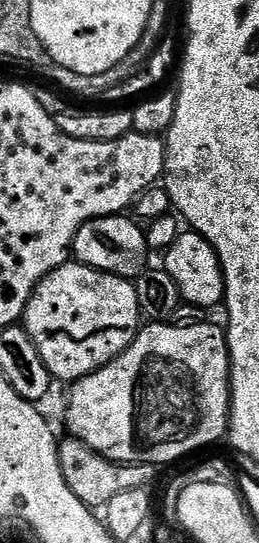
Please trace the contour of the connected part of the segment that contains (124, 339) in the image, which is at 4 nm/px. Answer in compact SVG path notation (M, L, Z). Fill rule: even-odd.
M76 260L55 268L55 272L48 274L37 285L23 319L23 328L31 336L43 364L49 369L50 379L57 381L58 378L64 384L78 382L83 376L103 368L119 357L133 343L142 325L143 315L139 308L137 287L130 279L84 266Z

